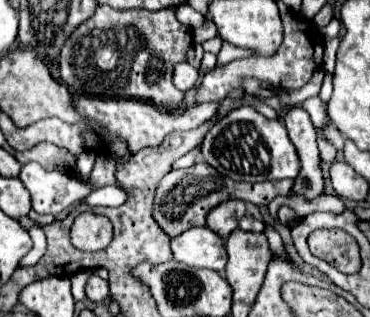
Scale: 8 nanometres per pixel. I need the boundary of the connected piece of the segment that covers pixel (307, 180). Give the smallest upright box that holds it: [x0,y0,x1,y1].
[283,106,325,202]

